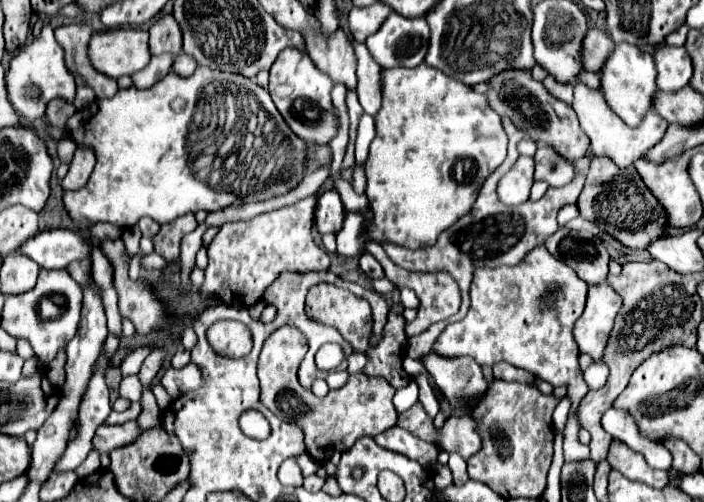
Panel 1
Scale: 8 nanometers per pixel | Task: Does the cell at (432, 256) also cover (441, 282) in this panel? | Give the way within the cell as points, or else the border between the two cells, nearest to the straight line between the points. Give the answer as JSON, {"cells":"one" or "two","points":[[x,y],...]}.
{"cells":"two","points":[[393,260],[397,265],[409,271],[448,273],[457,282],[462,299],[459,312],[449,317],[449,319],[445,319],[445,321],[438,322]]}

